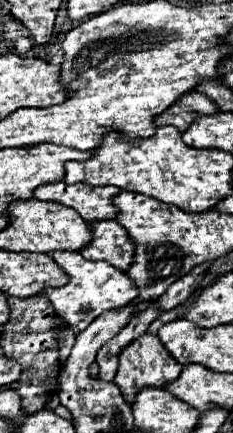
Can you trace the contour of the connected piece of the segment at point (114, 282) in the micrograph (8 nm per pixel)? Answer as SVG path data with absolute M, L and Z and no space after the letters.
M56 251L54 261L68 273L70 283L58 289L50 287L46 289L46 295L52 301L56 313L74 329L74 333L84 331L104 311L122 309L138 297L138 285L106 261L86 261L80 253L66 251Z

